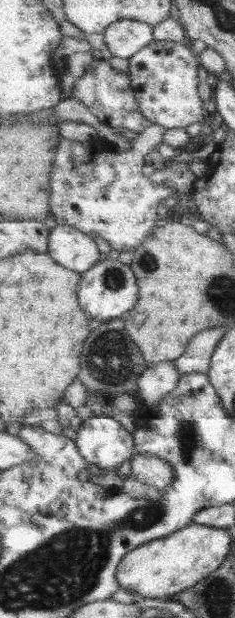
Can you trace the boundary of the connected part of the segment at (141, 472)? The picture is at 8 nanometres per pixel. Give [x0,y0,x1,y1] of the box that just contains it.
[131,453,174,491]

